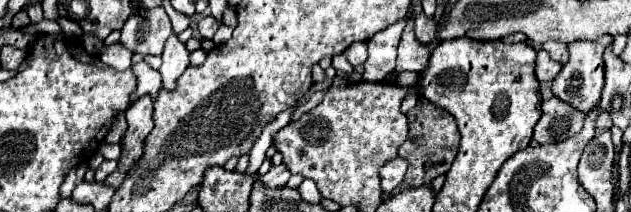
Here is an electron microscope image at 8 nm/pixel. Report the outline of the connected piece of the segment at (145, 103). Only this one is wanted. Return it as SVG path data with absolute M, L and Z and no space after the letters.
M140 96L128 110L126 110L126 120L128 120L128 130L124 134L124 152L118 162L118 170L106 180L106 184L112 184L118 188L128 174L128 170L134 166L134 162L142 156L142 144L144 138L152 130L152 112L154 112L154 102L150 96Z

